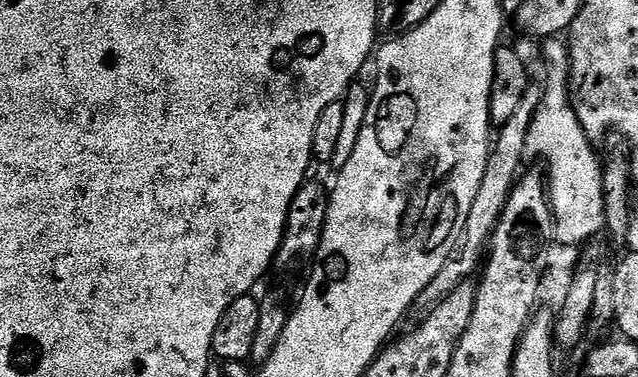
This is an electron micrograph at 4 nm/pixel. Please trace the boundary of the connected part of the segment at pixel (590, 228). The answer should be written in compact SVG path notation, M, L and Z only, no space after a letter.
M550 38L542 48L542 60L546 63L546 84L542 88L542 101L532 118L532 126L528 130L525 155L539 156L546 160L548 177L548 195L550 212L554 216L554 238L562 244L582 244L593 238L597 232L605 229L604 186L602 185L603 161L594 153L595 145L584 134L580 126L580 118L576 118L576 110L570 101L570 50L561 39Z

